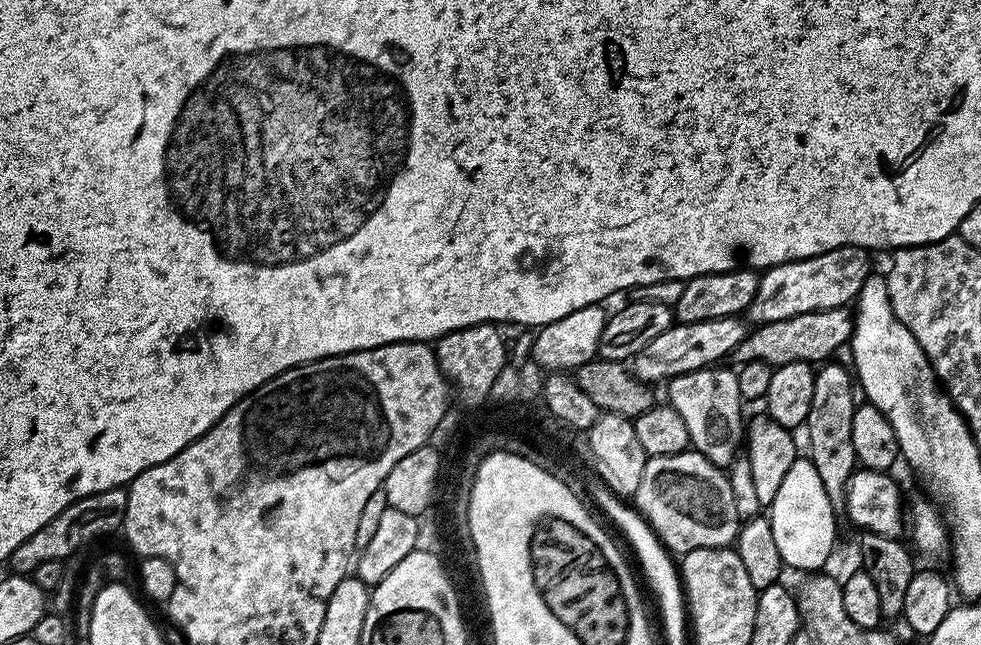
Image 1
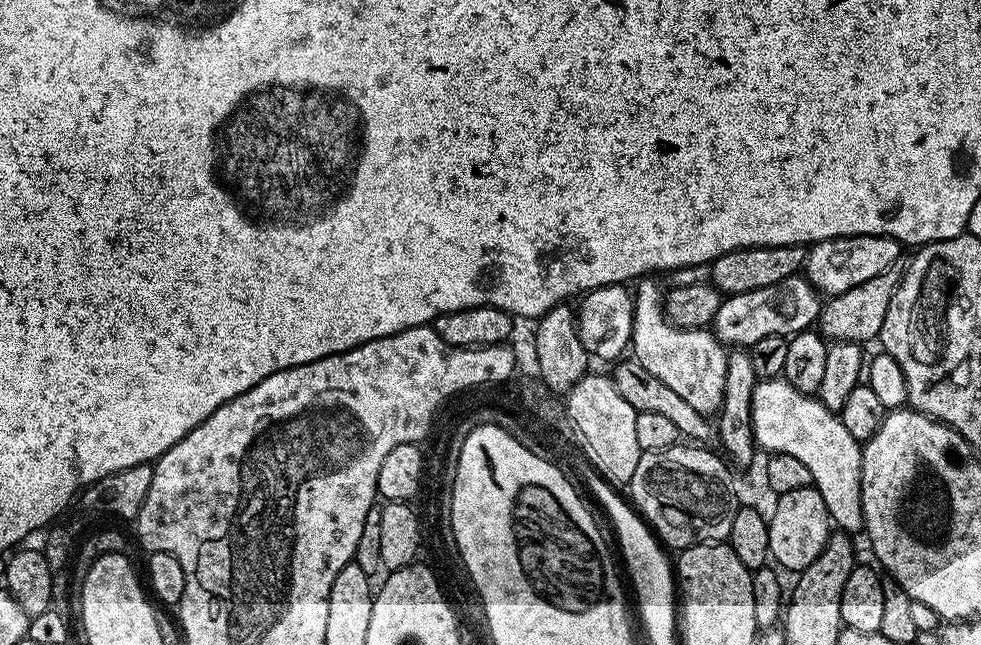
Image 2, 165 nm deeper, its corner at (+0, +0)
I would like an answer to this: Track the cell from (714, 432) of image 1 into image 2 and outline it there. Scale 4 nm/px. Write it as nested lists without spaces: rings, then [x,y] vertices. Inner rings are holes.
[[[641,279],[635,285],[637,288],[634,288],[636,313],[632,323],[631,355],[639,364],[646,366],[646,370],[650,370],[650,374],[654,374],[654,378],[659,378],[664,385],[670,386],[670,390],[675,390],[689,406],[694,406],[694,410],[698,410],[703,416],[711,417],[713,414],[719,413],[722,406],[729,349],[717,338],[716,333],[708,328],[677,328],[675,324],[671,323],[664,310],[665,289],[663,287],[660,289],[652,280],[655,279]]]

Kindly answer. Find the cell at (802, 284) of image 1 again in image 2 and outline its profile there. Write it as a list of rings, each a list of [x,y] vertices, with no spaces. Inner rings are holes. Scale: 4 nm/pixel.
[[[839,236],[811,245],[802,272],[817,292],[831,298],[850,290],[850,286],[878,278],[882,270],[901,259],[900,252],[902,246],[890,236]]]

